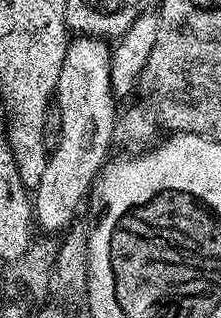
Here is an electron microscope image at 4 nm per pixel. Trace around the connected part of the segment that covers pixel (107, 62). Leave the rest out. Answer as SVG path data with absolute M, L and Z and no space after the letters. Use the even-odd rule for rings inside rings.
M77 35L69 42L69 50L63 59L63 67L59 72L55 96L55 106L63 119L63 131L59 145L49 153L49 166L43 174L35 196L32 198L33 216L38 230L45 233L61 235L74 224L73 216L77 208L85 201L89 188L94 188L95 182L101 176L101 170L106 168L109 148L114 148L113 130L117 127L119 116L118 98L113 96L111 87L111 45L108 40L100 37Z

